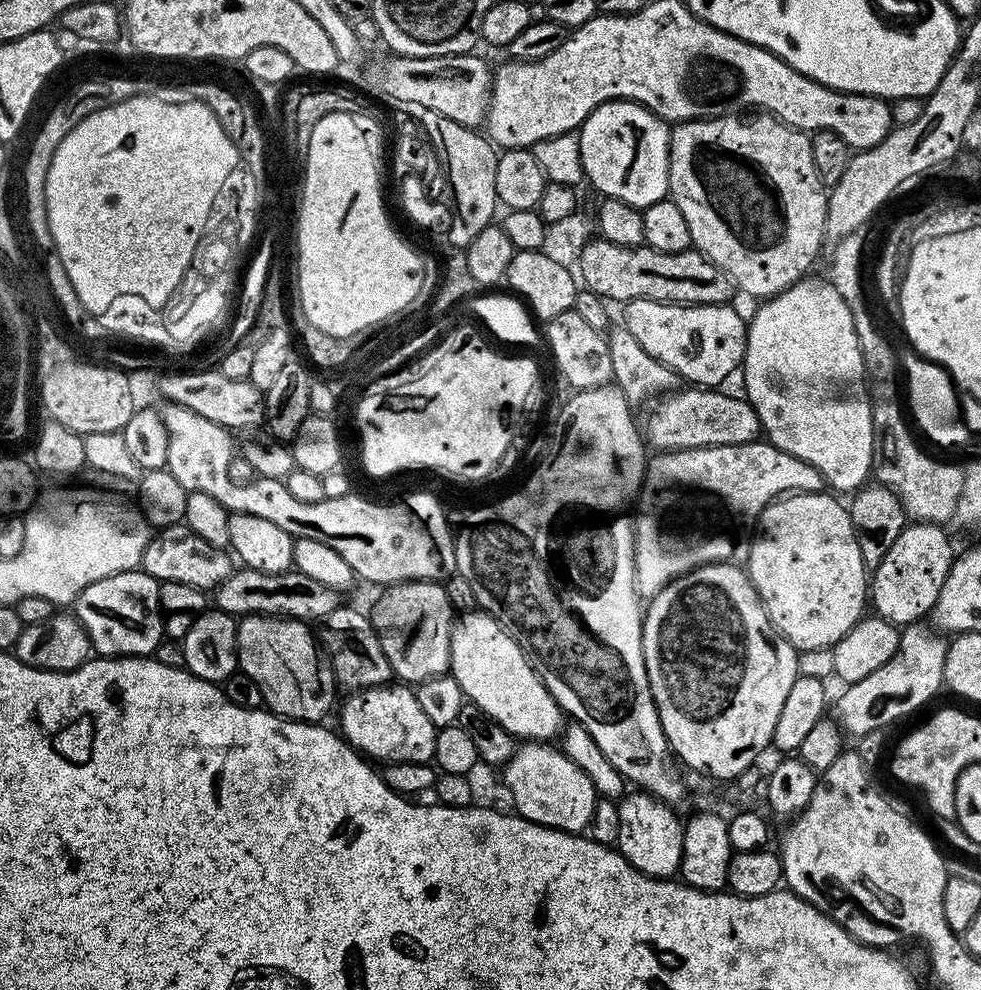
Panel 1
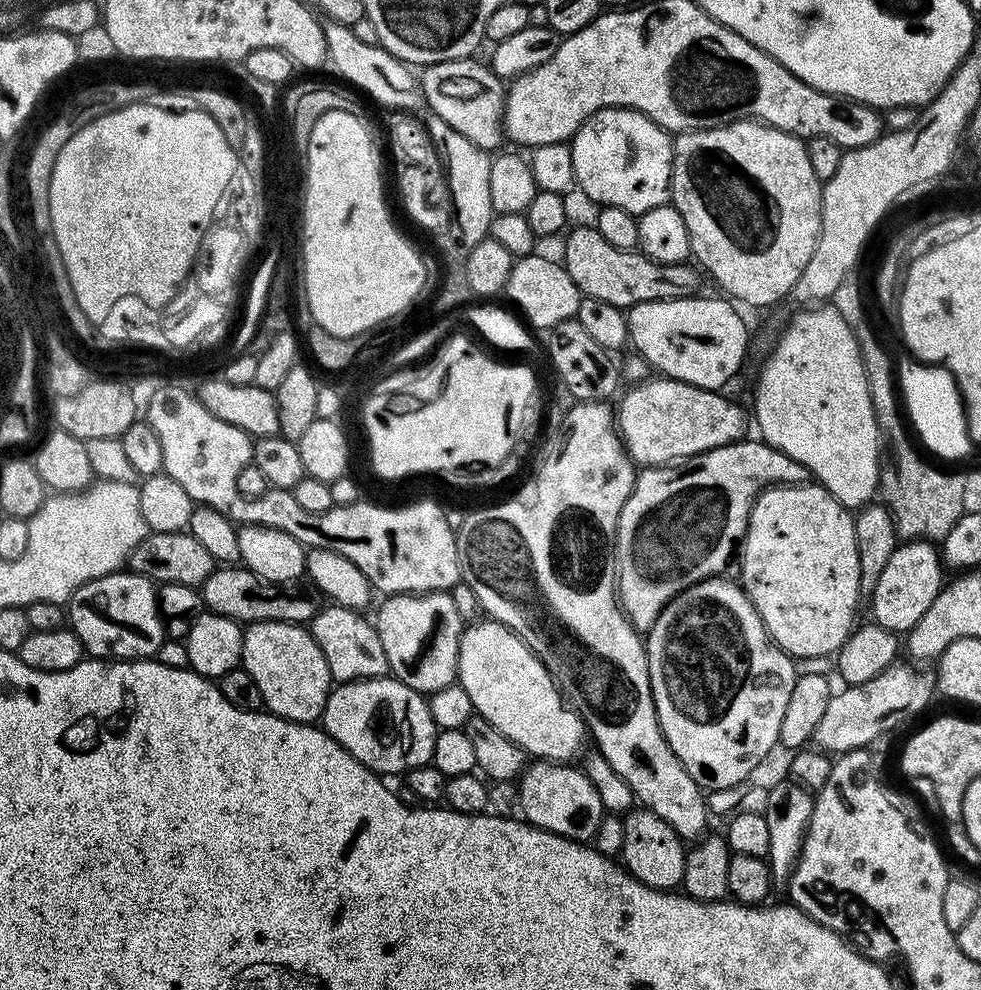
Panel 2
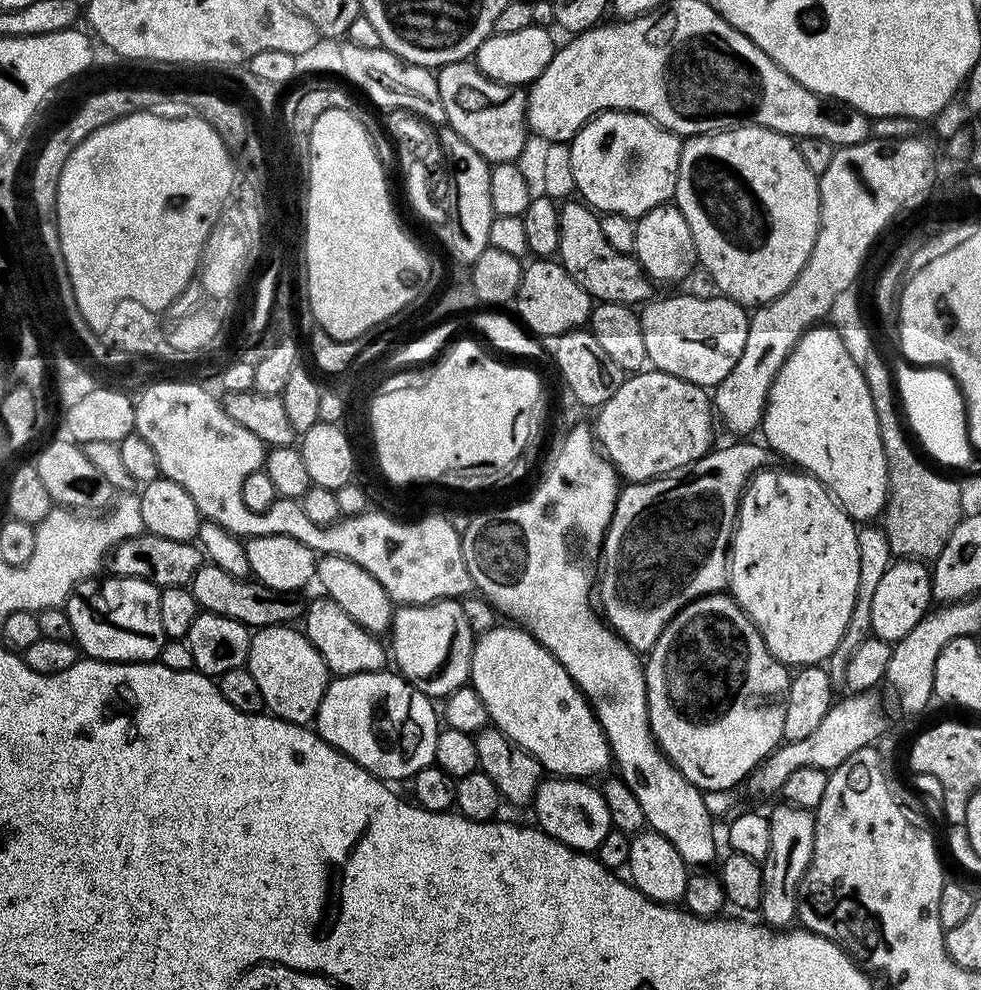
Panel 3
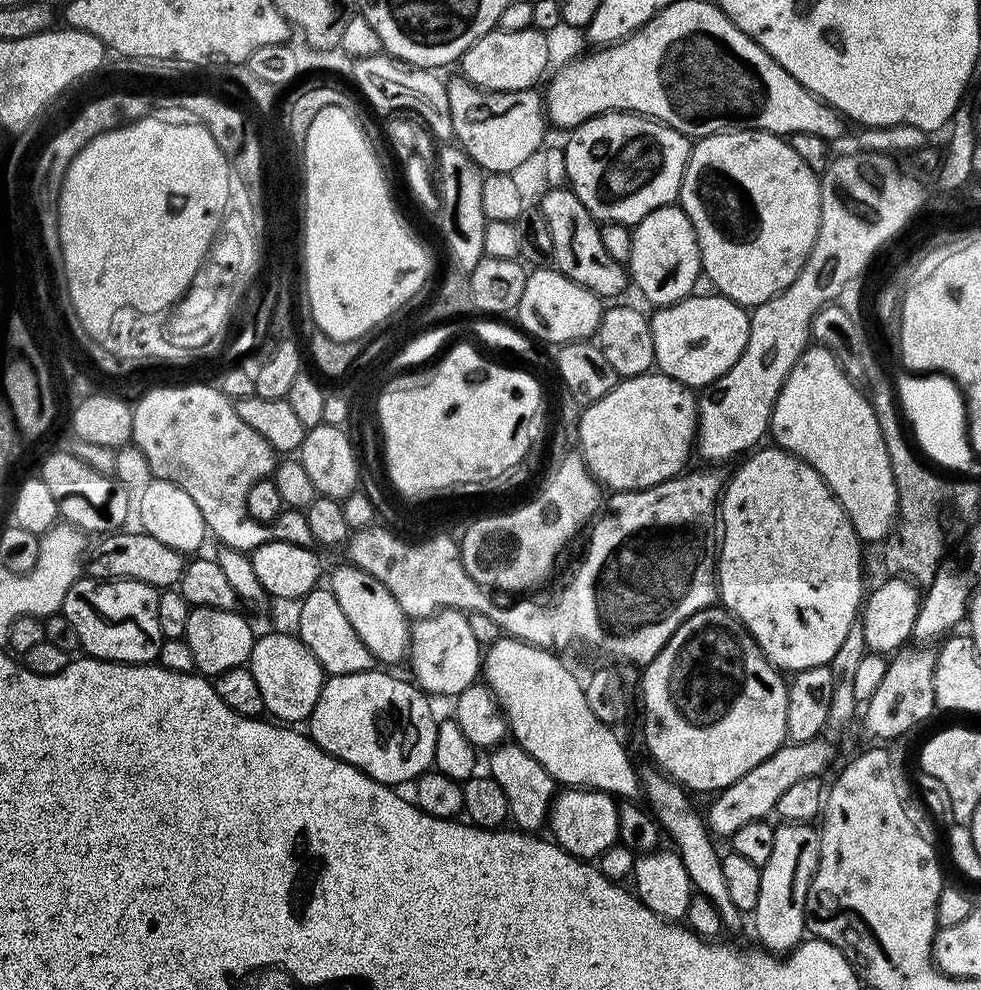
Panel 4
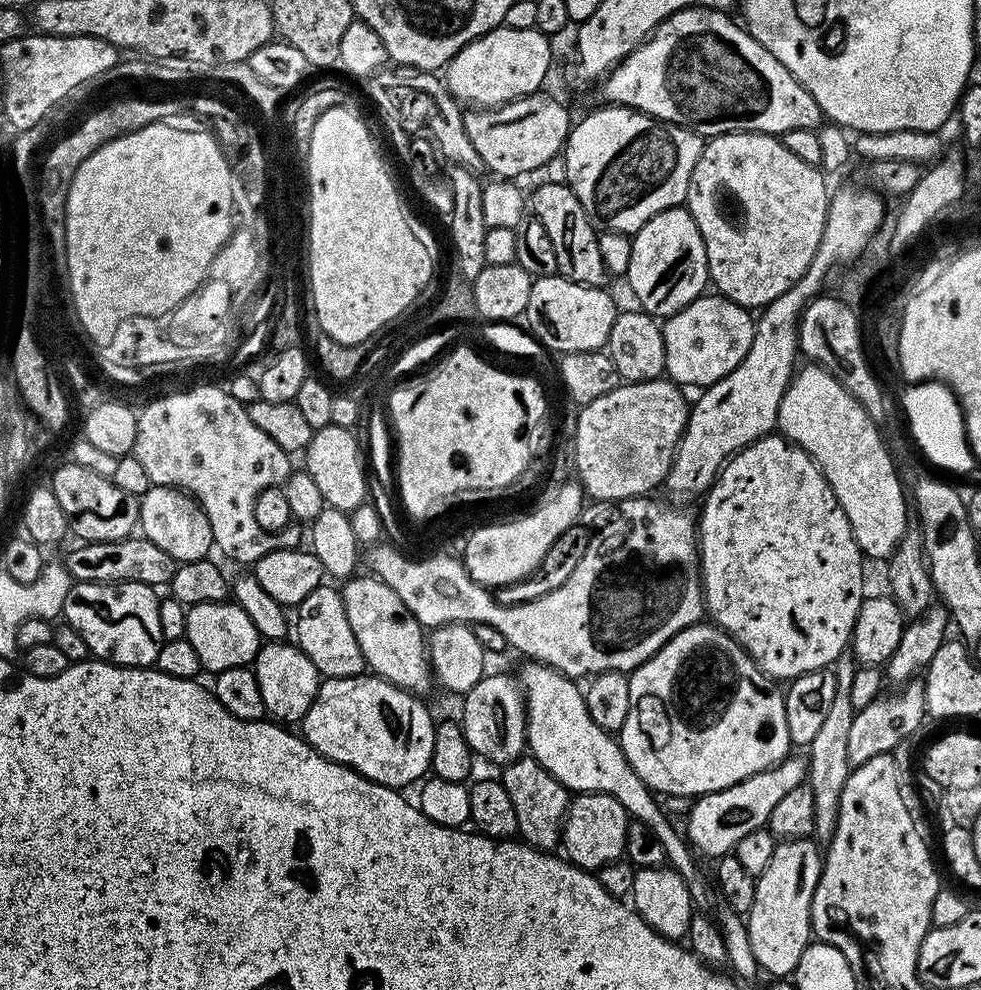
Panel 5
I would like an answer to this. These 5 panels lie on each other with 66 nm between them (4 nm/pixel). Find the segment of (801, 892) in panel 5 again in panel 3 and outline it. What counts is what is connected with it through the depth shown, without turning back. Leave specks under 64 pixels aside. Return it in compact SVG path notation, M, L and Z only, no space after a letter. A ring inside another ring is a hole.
M780 802L773 812L767 813L767 817L770 822L770 854L762 865L764 885L758 912L759 915L764 915L762 920L765 925L777 930L784 930L797 919L798 890L814 854L816 817L813 809L799 808L787 802Z

